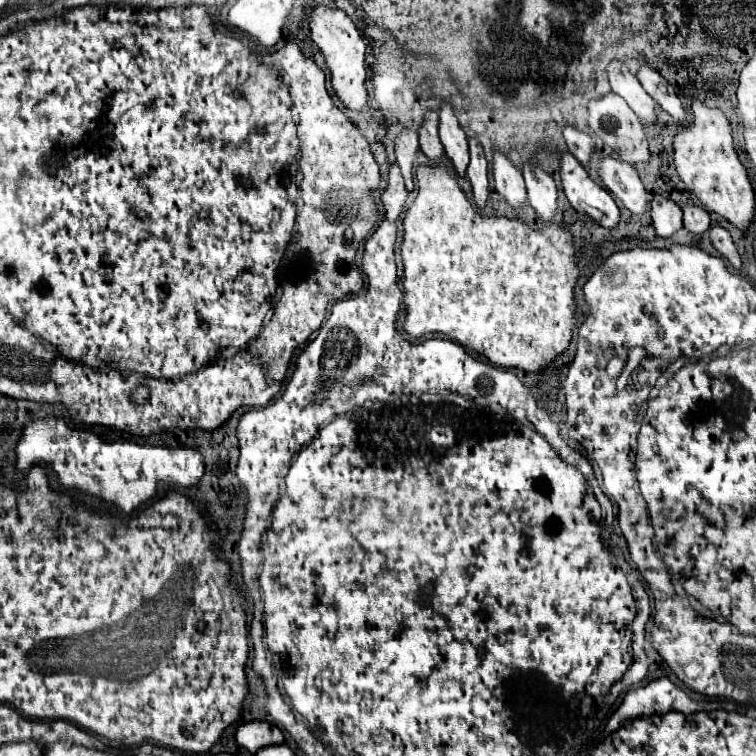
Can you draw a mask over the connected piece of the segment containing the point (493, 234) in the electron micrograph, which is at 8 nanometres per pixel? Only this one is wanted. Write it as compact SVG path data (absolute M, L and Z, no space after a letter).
M418 166L416 178L420 182L418 196L412 202L412 206L406 210L406 216L402 220L404 242L400 248L400 256L404 262L404 282L402 282L404 284L404 304L406 304L404 330L414 338L420 338L424 334L444 334L446 338L486 356L490 364L502 366L502 368L518 368L524 372L540 372L546 366L550 366L570 346L572 330L578 322L578 306L576 306L576 296L574 296L574 284L580 276L580 270L576 264L574 238L568 232L568 228L558 226L558 224L550 224L550 226L542 226L542 228L534 230L532 226L528 226L524 216L510 216L508 218L508 216L494 216L494 214L480 212L474 204L470 204L470 200L466 198L466 194L458 186L456 174L450 174L446 166Z

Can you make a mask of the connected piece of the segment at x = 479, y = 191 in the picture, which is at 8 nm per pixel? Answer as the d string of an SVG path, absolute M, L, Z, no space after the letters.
M468 138L468 150L470 150L470 164L466 176L472 182L476 204L484 206L488 198L488 160L484 156L482 144L476 138Z

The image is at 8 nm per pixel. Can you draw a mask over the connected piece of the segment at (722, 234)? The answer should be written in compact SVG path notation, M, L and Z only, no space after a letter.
M714 226L714 228L710 230L710 240L712 240L714 248L716 248L734 268L740 268L742 262L740 262L738 250L736 250L736 246L734 246L734 242L732 242L732 236L730 236L730 232L728 232L726 228Z

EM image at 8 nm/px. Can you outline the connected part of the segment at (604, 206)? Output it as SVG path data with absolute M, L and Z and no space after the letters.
M562 152L560 156L560 180L568 202L582 214L590 214L592 208L600 210L604 226L616 226L620 212L610 192L596 184L584 170L584 166L570 154Z

